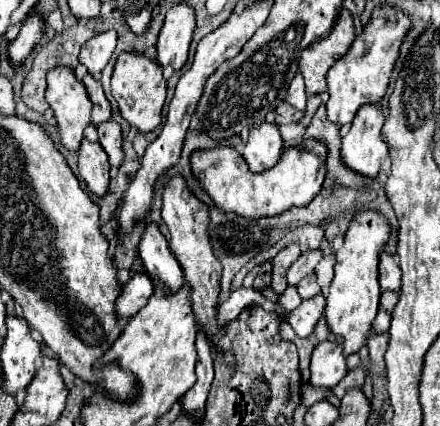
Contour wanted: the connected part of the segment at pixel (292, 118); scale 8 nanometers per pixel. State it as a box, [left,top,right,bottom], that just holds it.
[276,102,304,124]

